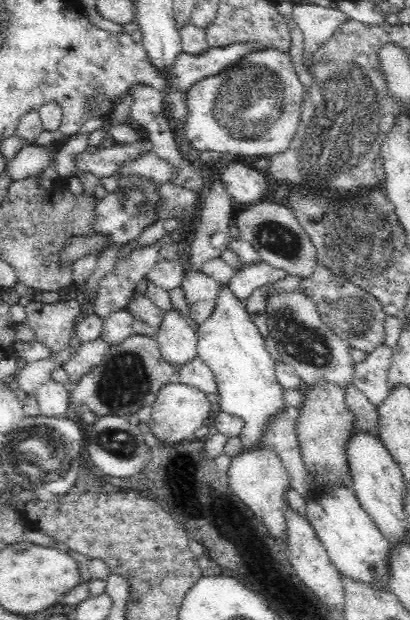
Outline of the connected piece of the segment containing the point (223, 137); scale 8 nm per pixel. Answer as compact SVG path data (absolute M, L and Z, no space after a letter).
M276 48L250 51L234 65L226 67L218 75L197 81L188 91L188 117L185 137L191 147L201 151L216 151L224 155L270 156L286 152L301 121L301 107L305 89L298 79L296 69L287 52Z

